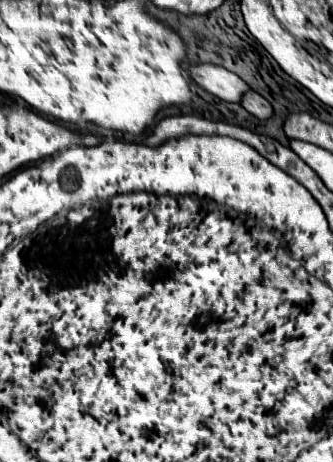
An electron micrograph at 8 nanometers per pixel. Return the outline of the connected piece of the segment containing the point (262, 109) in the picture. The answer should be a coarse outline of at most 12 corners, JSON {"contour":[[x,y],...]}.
{"contour":[[245,92],[239,104],[259,120],[273,114],[261,94]]}

